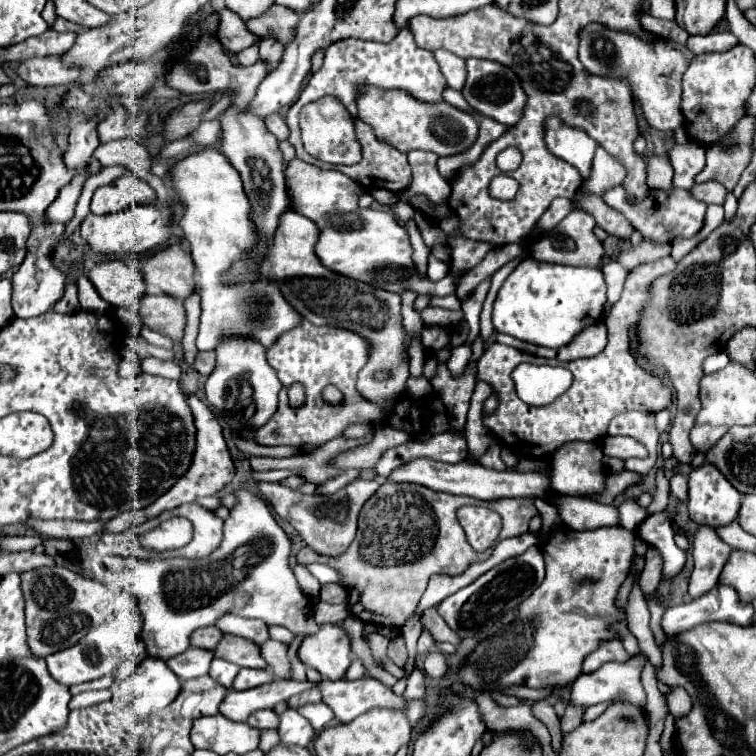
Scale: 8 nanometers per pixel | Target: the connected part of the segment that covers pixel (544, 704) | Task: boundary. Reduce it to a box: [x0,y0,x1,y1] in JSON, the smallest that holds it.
[532,688,569,754]

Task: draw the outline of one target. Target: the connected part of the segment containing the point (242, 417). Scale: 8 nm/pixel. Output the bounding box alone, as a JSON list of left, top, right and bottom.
[205,339,281,437]

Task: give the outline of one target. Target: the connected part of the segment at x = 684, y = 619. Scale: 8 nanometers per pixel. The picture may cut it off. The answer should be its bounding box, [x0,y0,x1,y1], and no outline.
[661,585,753,639]

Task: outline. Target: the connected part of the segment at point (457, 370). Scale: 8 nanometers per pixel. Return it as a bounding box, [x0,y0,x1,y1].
[449,343,471,375]

